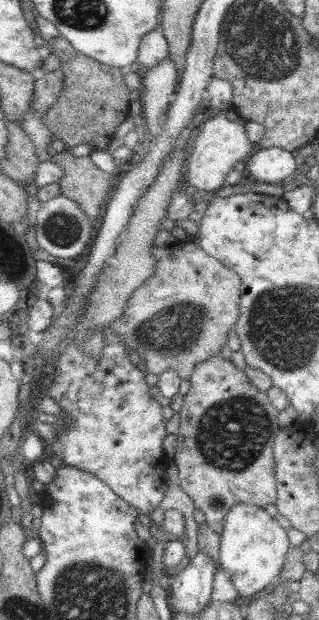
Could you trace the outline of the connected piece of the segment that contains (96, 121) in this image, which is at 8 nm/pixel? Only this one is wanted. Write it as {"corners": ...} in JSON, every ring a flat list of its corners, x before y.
{"corners":[[64,37,52,39,50,54,62,62,64,85,56,104,48,109,42,117,54,139,62,140,66,146,73,148,83,143,88,144,92,151,107,149,114,138,118,127,129,115,132,104,130,92,124,83,124,75,129,69,106,66,92,60,89,56,80,54]]}

